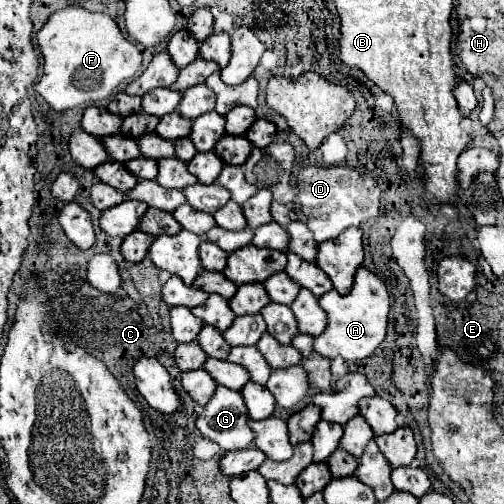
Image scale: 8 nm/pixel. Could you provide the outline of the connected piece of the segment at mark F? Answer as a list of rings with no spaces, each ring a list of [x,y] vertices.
[[[66,7],[52,13],[36,39],[42,53],[42,77],[34,89],[54,111],[102,101],[122,83],[132,81],[142,67],[142,53],[120,33],[118,25],[108,15],[82,7]]]

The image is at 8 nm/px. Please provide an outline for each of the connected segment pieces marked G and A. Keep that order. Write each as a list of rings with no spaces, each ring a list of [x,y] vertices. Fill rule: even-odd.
[[[216,387],[212,399],[204,405],[202,415],[196,419],[198,431],[210,441],[218,443],[224,451],[246,449],[252,445],[250,427],[246,427],[246,405],[238,391]]]
[[[358,267],[354,275],[354,285],[348,295],[338,295],[338,291],[328,291],[318,297],[318,305],[326,311],[326,329],[322,335],[314,337],[314,351],[322,357],[334,359],[340,355],[344,361],[360,361],[370,357],[376,347],[384,341],[388,325],[390,297],[384,281],[372,271]]]

